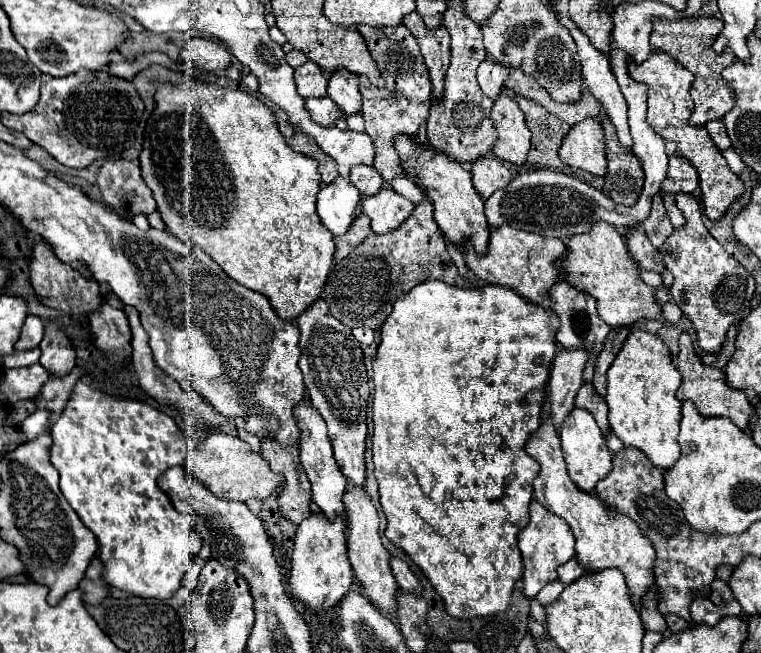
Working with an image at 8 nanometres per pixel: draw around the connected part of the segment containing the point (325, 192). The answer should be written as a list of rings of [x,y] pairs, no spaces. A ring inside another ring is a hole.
[[[336,177],[336,181],[318,191],[316,207],[322,223],[334,235],[342,235],[354,221],[354,211],[358,207],[358,189],[354,189],[348,179]]]

